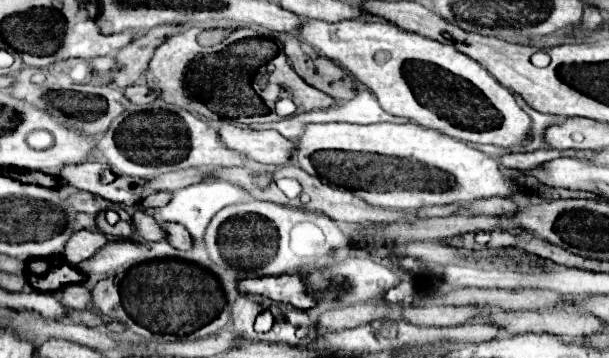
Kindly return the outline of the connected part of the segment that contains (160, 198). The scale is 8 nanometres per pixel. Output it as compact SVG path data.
M156 192L156 194L150 194L150 196L146 196L146 200L142 200L140 204L144 206L144 208L158 208L158 206L166 206L170 202L170 194L168 192Z

